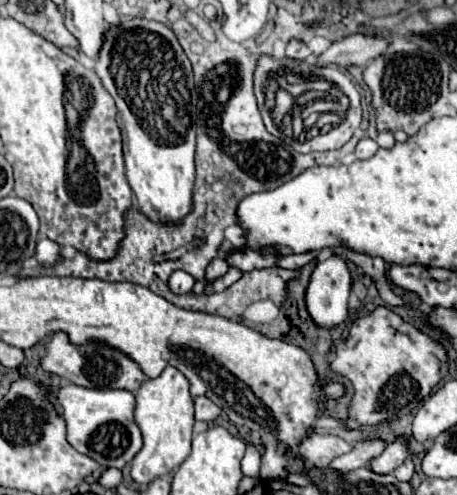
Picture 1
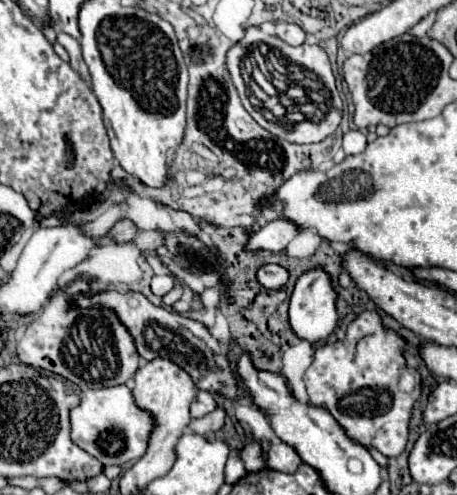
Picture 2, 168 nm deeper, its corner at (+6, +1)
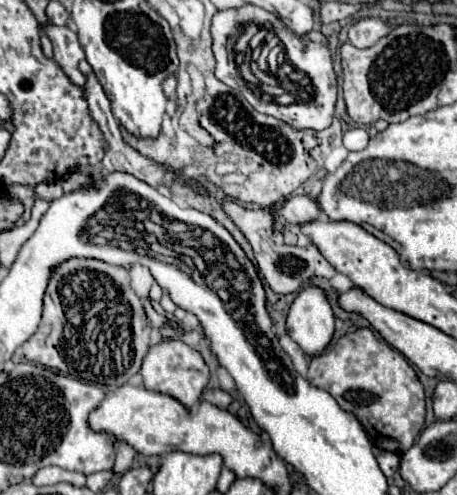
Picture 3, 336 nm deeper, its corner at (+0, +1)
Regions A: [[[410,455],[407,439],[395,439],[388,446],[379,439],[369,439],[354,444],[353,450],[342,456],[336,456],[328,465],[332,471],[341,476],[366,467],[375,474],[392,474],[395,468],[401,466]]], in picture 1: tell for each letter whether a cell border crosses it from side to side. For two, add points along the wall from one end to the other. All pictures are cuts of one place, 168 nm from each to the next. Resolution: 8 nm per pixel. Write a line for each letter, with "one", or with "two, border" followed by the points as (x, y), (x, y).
A: two, border (386, 446), (381, 452), (373, 456), (366, 466)

